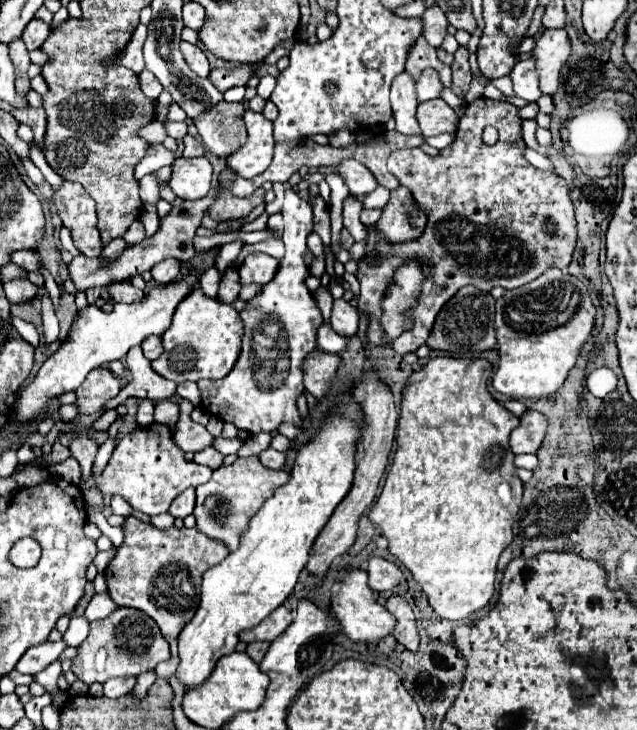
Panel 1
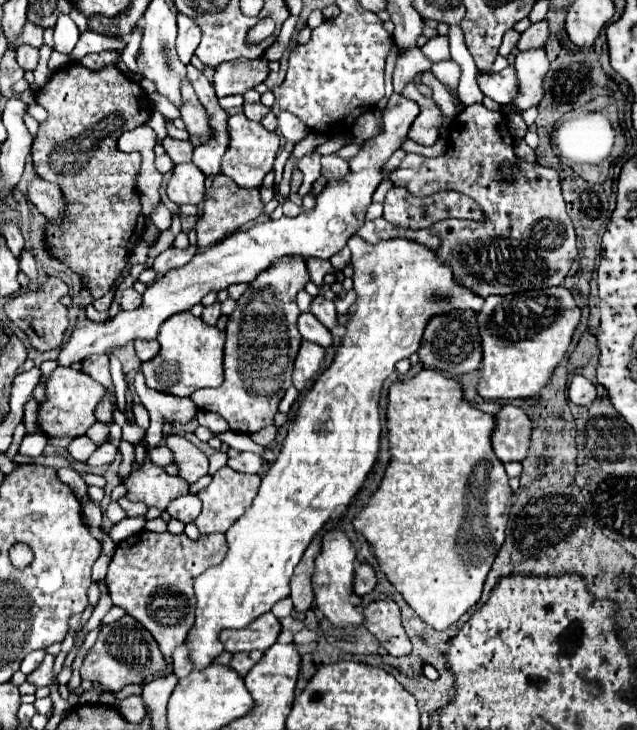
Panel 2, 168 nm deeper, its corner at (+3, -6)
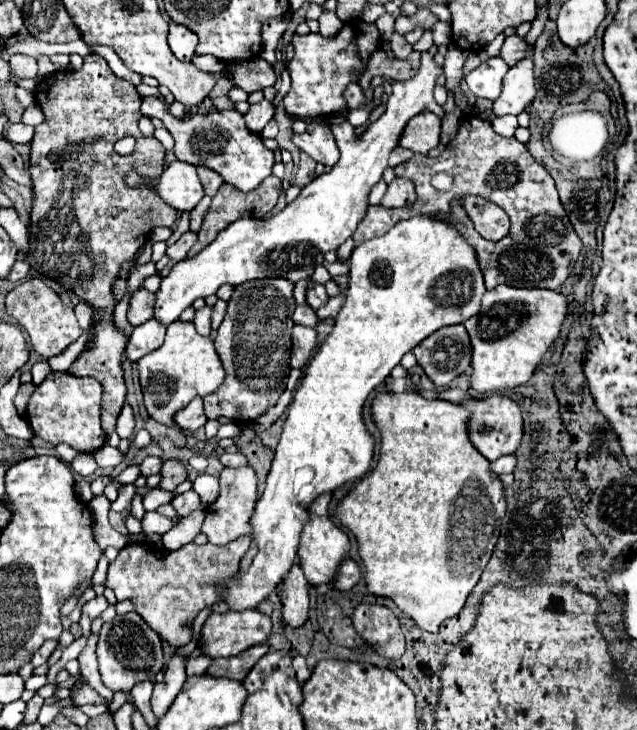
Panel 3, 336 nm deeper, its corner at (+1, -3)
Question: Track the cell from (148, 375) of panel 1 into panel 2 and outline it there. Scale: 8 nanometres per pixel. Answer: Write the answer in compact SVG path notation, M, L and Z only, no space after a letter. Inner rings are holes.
M138 369L134 377L134 389L136 395L140 397L142 405L150 413L150 427L146 431L146 445L148 447L158 447L162 441L162 423L164 421L180 421L188 423L196 415L196 405L192 403L190 397L176 397L176 395L164 395L162 391L152 391L144 383L144 375Z

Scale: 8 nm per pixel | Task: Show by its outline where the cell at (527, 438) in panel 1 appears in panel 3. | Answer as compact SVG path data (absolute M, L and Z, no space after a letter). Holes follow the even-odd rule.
M492 394L488 398L470 398L460 402L468 410L468 436L474 448L490 462L504 454L514 454L522 440L522 414L514 400L504 394Z

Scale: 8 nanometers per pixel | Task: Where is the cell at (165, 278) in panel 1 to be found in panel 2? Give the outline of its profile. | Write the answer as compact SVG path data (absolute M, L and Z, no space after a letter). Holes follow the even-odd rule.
M170 247L166 251L162 251L156 259L154 259L154 265L152 269L158 273L158 275L166 275L170 269L176 269L180 265L186 265L196 253L196 247L188 247L188 249L176 249L176 247Z

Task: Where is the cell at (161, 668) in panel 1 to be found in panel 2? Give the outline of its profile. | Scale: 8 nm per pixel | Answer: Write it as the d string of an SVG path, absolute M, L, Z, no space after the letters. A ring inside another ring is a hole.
M144 529L116 545L116 553L104 581L112 603L140 621L158 641L162 655L170 659L174 649L184 643L186 633L194 623L194 579L208 567L222 563L224 555L226 537L222 533L200 535L198 541L192 541L186 535L174 535L170 531L154 533Z

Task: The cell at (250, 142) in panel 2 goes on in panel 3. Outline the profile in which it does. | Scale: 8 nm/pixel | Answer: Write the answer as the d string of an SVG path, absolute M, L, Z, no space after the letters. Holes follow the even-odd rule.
M148 96L142 100L142 114L148 118L160 118L164 122L164 126L176 140L174 154L180 162L188 162L192 166L206 166L218 172L226 184L232 184L242 192L258 188L258 184L272 172L274 152L262 144L262 136L252 134L246 128L244 116L236 110L214 110L208 114L188 112L184 118L176 118L164 108L164 104L156 96Z

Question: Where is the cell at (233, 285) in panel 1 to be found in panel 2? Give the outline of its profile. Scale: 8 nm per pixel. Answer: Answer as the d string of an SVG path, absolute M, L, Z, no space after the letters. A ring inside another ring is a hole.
M216 301L216 303L212 303L210 307L206 307L204 309L204 313L202 313L202 319L206 321L206 323L210 323L210 325L214 325L216 321L218 321L218 317L220 317L220 301Z

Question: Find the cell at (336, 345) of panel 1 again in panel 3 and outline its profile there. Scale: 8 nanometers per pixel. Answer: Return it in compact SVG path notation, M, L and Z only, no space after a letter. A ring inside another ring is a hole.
M302 304L302 306L296 306L296 310L292 314L292 320L296 324L304 324L304 326L312 326L314 328L316 322L318 322L318 316L316 316L316 312L310 306Z

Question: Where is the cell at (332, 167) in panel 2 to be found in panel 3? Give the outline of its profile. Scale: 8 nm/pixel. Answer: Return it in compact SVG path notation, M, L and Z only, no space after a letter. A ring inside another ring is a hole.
M308 124L308 130L304 134L292 134L292 142L302 152L328 168L332 168L340 158L336 140L326 124Z

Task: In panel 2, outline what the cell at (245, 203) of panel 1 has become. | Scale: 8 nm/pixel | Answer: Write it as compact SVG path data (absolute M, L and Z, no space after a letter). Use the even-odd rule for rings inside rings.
M224 173L216 175L212 181L212 187L206 195L204 201L204 213L196 223L196 233L198 233L198 245L212 245L234 231L238 231L244 223L256 219L262 213L262 201L260 201L260 191L258 189L240 189L232 179L228 179Z

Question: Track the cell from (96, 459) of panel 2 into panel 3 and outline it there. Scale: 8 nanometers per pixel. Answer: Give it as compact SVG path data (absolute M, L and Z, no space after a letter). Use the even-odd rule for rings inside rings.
M78 454L78 456L72 460L70 466L72 466L72 470L74 470L76 474L80 474L80 476L88 476L88 474L96 472L96 468L98 468L92 454Z

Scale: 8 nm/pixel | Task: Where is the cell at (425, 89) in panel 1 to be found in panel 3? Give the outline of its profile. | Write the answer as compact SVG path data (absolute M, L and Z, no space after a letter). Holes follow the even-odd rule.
M422 52L418 74L404 82L392 82L392 94L386 102L386 112L368 126L364 136L356 138L352 124L348 122L330 124L340 150L338 164L330 172L320 174L316 180L306 184L298 198L276 216L236 220L224 228L218 238L198 256L174 264L170 274L162 278L160 292L156 294L154 318L162 324L174 322L196 298L216 294L222 284L238 286L256 278L286 278L296 284L298 280L310 278L314 268L322 264L324 254L338 250L338 246L354 234L358 222L366 216L366 198L372 186L382 178L382 172L388 168L388 156L398 146L406 122L423 110L435 113L440 119L444 118L443 107L438 106L432 96L438 76L440 68L432 54Z

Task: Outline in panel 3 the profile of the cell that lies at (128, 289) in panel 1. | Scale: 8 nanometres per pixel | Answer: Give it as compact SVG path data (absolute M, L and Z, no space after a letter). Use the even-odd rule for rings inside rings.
M138 290L130 300L128 322L132 326L140 326L146 320L150 320L152 316L154 316L154 294L148 290Z

